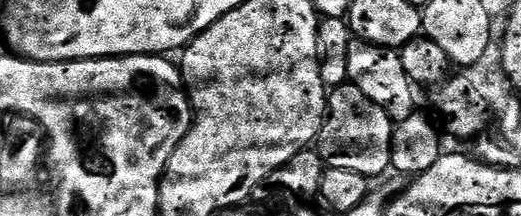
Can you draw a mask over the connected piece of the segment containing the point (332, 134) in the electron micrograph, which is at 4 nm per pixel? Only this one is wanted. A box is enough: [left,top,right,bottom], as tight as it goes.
[317,84,391,180]

